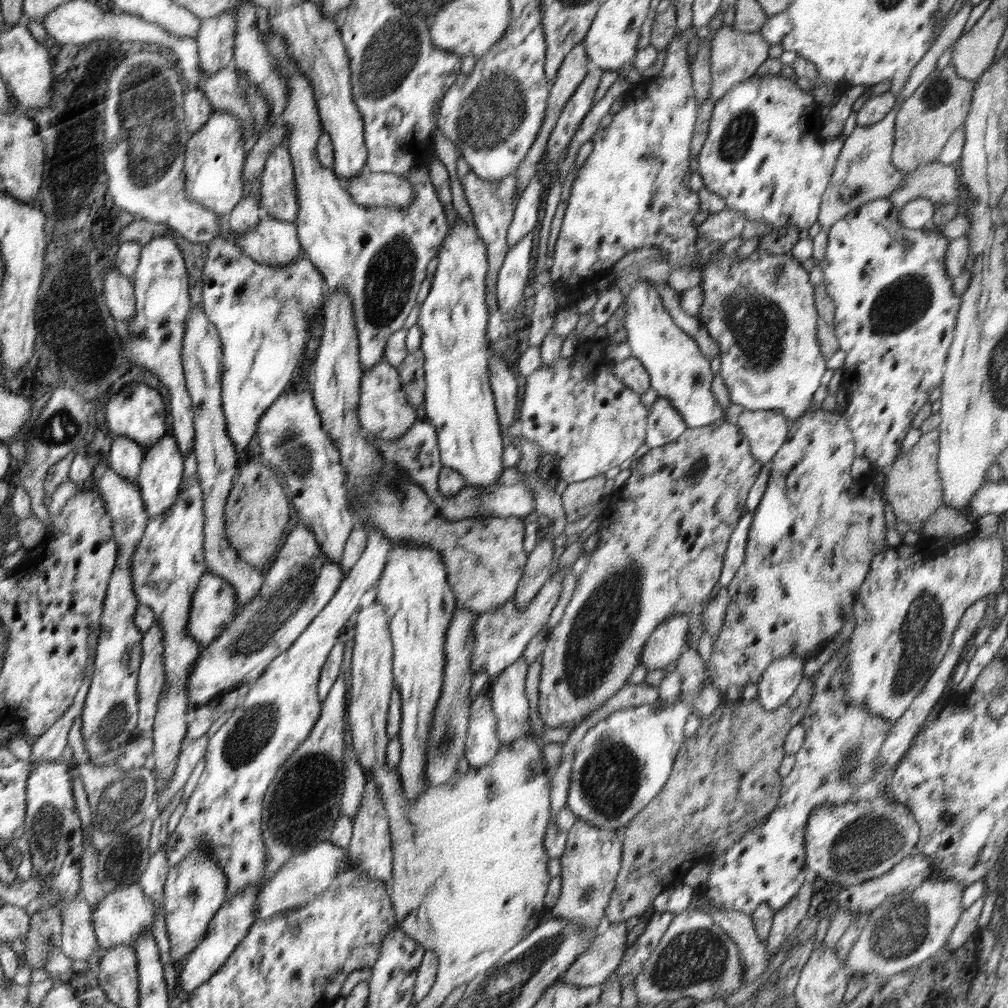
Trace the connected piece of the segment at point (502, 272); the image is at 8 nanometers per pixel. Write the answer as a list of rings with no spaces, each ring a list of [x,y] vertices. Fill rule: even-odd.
[[[534,229],[531,230],[527,236],[522,238],[522,240],[516,244],[514,249],[508,250],[505,259],[503,260],[503,265],[499,270],[497,279],[497,303],[500,312],[515,312],[518,302],[523,298],[524,287],[526,282],[528,282],[528,276],[530,274],[530,258],[532,258],[532,250],[534,250]]]

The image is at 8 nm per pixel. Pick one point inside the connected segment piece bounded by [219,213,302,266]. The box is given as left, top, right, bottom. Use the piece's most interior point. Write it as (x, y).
(272, 242)

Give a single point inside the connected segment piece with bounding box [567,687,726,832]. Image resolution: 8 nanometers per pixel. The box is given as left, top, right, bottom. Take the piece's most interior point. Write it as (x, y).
(622, 763)

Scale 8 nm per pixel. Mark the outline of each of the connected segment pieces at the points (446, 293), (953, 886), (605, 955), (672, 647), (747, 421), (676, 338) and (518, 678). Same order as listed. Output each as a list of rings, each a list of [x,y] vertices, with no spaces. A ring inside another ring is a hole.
[[[460,215],[459,219],[456,226],[448,221],[449,233],[437,253],[438,266],[432,286],[420,304],[416,326],[420,327],[423,334],[420,350],[425,356],[425,399],[420,410],[423,418],[435,428],[440,463],[456,470],[466,481],[466,487],[478,487],[484,493],[494,493],[501,486],[498,479],[503,470],[504,442],[488,372],[491,344],[487,338],[489,308],[485,299],[488,244],[479,237],[474,222],[473,225],[466,225]]]
[[[931,877],[916,890],[895,894],[883,906],[868,912],[864,929],[846,957],[845,968],[852,973],[884,977],[919,968],[949,942],[963,913],[963,889],[964,886],[956,881]]]
[[[626,922],[606,923],[592,946],[569,966],[561,979],[574,988],[590,988],[606,982],[623,960],[628,932]]]
[[[690,614],[668,617],[648,637],[641,654],[641,664],[647,668],[647,672],[664,669],[672,660],[680,660],[686,650]]]
[[[744,409],[737,425],[748,439],[752,457],[763,466],[772,461],[786,442],[790,423],[783,412],[774,410],[750,411]]]
[[[636,278],[629,285],[624,304],[626,309],[625,331],[628,346],[631,348],[631,356],[637,358],[648,371],[651,387],[657,392],[657,396],[669,399],[670,404],[682,414],[682,420],[687,428],[698,428],[724,419],[725,412],[710,391],[715,372],[711,368],[712,361],[704,358],[696,341],[674,323],[668,311],[664,309],[658,291],[652,283],[648,283],[648,278]]]
[[[524,658],[515,660],[497,676],[497,680],[492,686],[492,697],[490,700],[497,718],[496,734],[502,745],[530,736],[528,732],[530,730],[528,697],[526,697],[526,692],[524,691],[528,666]]]

